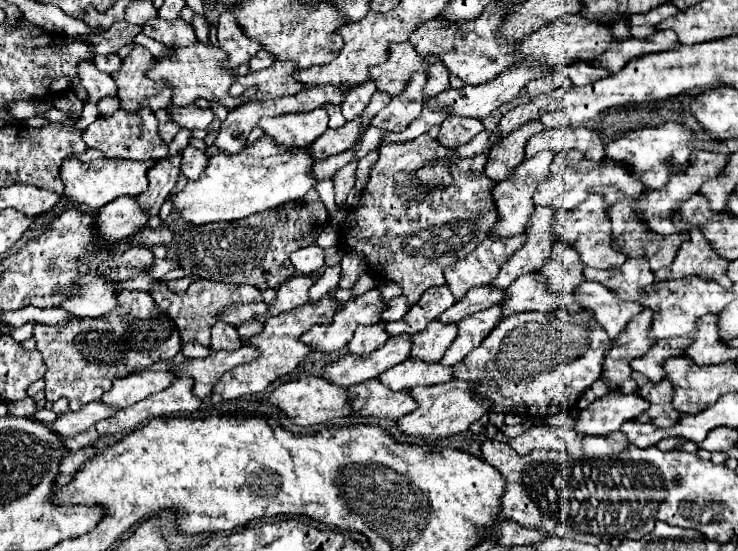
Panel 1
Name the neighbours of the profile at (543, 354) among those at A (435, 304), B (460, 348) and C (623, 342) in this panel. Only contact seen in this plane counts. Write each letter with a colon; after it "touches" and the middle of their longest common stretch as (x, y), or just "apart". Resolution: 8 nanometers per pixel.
A: apart
B: touches (481, 342)
C: touches (605, 356)

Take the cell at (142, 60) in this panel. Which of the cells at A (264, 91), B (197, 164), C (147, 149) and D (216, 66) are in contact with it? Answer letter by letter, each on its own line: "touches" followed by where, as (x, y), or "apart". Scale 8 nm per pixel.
A: apart
B: apart
C: touches (138, 107)
D: touches (160, 80)

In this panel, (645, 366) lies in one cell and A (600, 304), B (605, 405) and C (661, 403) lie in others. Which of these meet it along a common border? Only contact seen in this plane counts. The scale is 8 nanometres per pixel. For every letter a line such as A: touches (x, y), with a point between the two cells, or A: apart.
A: apart
B: apart
C: touches (648, 378)

